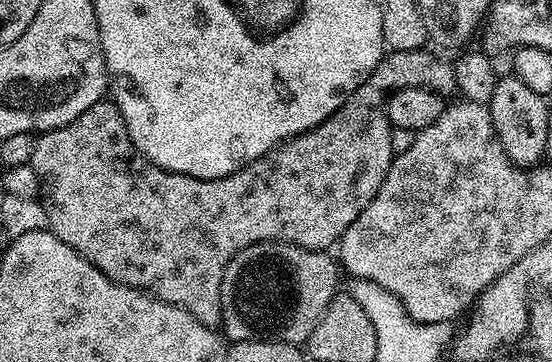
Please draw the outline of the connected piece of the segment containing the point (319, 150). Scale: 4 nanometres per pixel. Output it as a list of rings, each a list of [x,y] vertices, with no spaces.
[[[428,47],[419,50],[386,51],[385,55],[381,57],[381,61],[375,66],[373,73],[345,99],[343,106],[339,106],[339,110],[335,110],[335,114],[331,114],[311,130],[307,130],[283,144],[278,144],[270,152],[255,158],[250,164],[244,164],[239,170],[235,170],[223,178],[211,178],[210,180],[195,178],[178,172],[169,172],[165,168],[159,167],[158,164],[153,164],[131,142],[131,134],[127,134],[123,114],[118,110],[112,99],[106,98],[95,102],[95,106],[91,106],[91,110],[83,110],[83,114],[79,114],[79,118],[75,118],[75,122],[71,122],[67,126],[52,128],[49,132],[42,132],[34,139],[33,153],[29,163],[32,164],[41,183],[39,199],[47,214],[48,231],[56,234],[63,242],[67,242],[67,246],[75,249],[87,262],[91,262],[91,266],[95,266],[104,276],[111,278],[116,284],[125,284],[128,288],[138,288],[141,292],[148,292],[156,300],[162,300],[187,310],[187,314],[191,314],[199,322],[203,322],[203,326],[214,330],[220,329],[223,274],[227,270],[231,258],[235,258],[235,254],[247,250],[247,246],[252,244],[264,244],[266,242],[292,242],[314,250],[332,249],[332,244],[334,247],[340,241],[341,235],[347,230],[347,226],[351,226],[351,222],[355,222],[355,218],[359,218],[361,211],[375,198],[379,186],[383,186],[383,178],[387,178],[387,170],[393,165],[395,155],[393,150],[393,128],[385,113],[387,94],[396,89],[410,86],[430,88],[432,92],[438,92],[443,98],[449,98],[449,95],[454,95],[457,92],[452,63],[448,59],[445,61],[443,57],[436,56],[435,53],[429,51]]]

